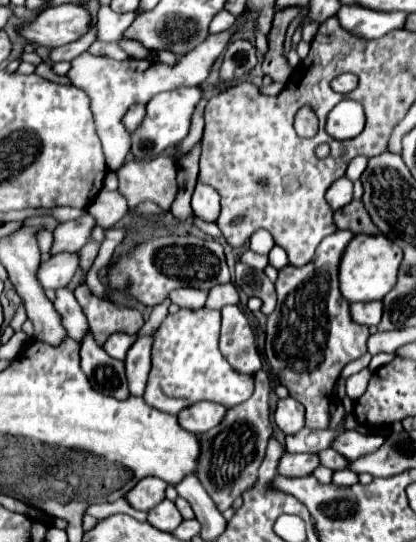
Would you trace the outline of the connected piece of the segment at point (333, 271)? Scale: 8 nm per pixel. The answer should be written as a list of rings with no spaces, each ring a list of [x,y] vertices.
[[[337,230],[327,236],[315,252],[315,258],[305,266],[283,266],[279,270],[275,290],[277,290],[277,306],[267,316],[267,340],[265,340],[265,358],[271,366],[271,372],[279,376],[279,382],[289,390],[289,396],[305,406],[305,426],[313,430],[323,430],[329,424],[329,400],[335,388],[335,382],[343,370],[343,366],[367,352],[369,328],[355,324],[349,318],[349,302],[341,298],[337,286],[337,262],[349,244],[349,230]]]

